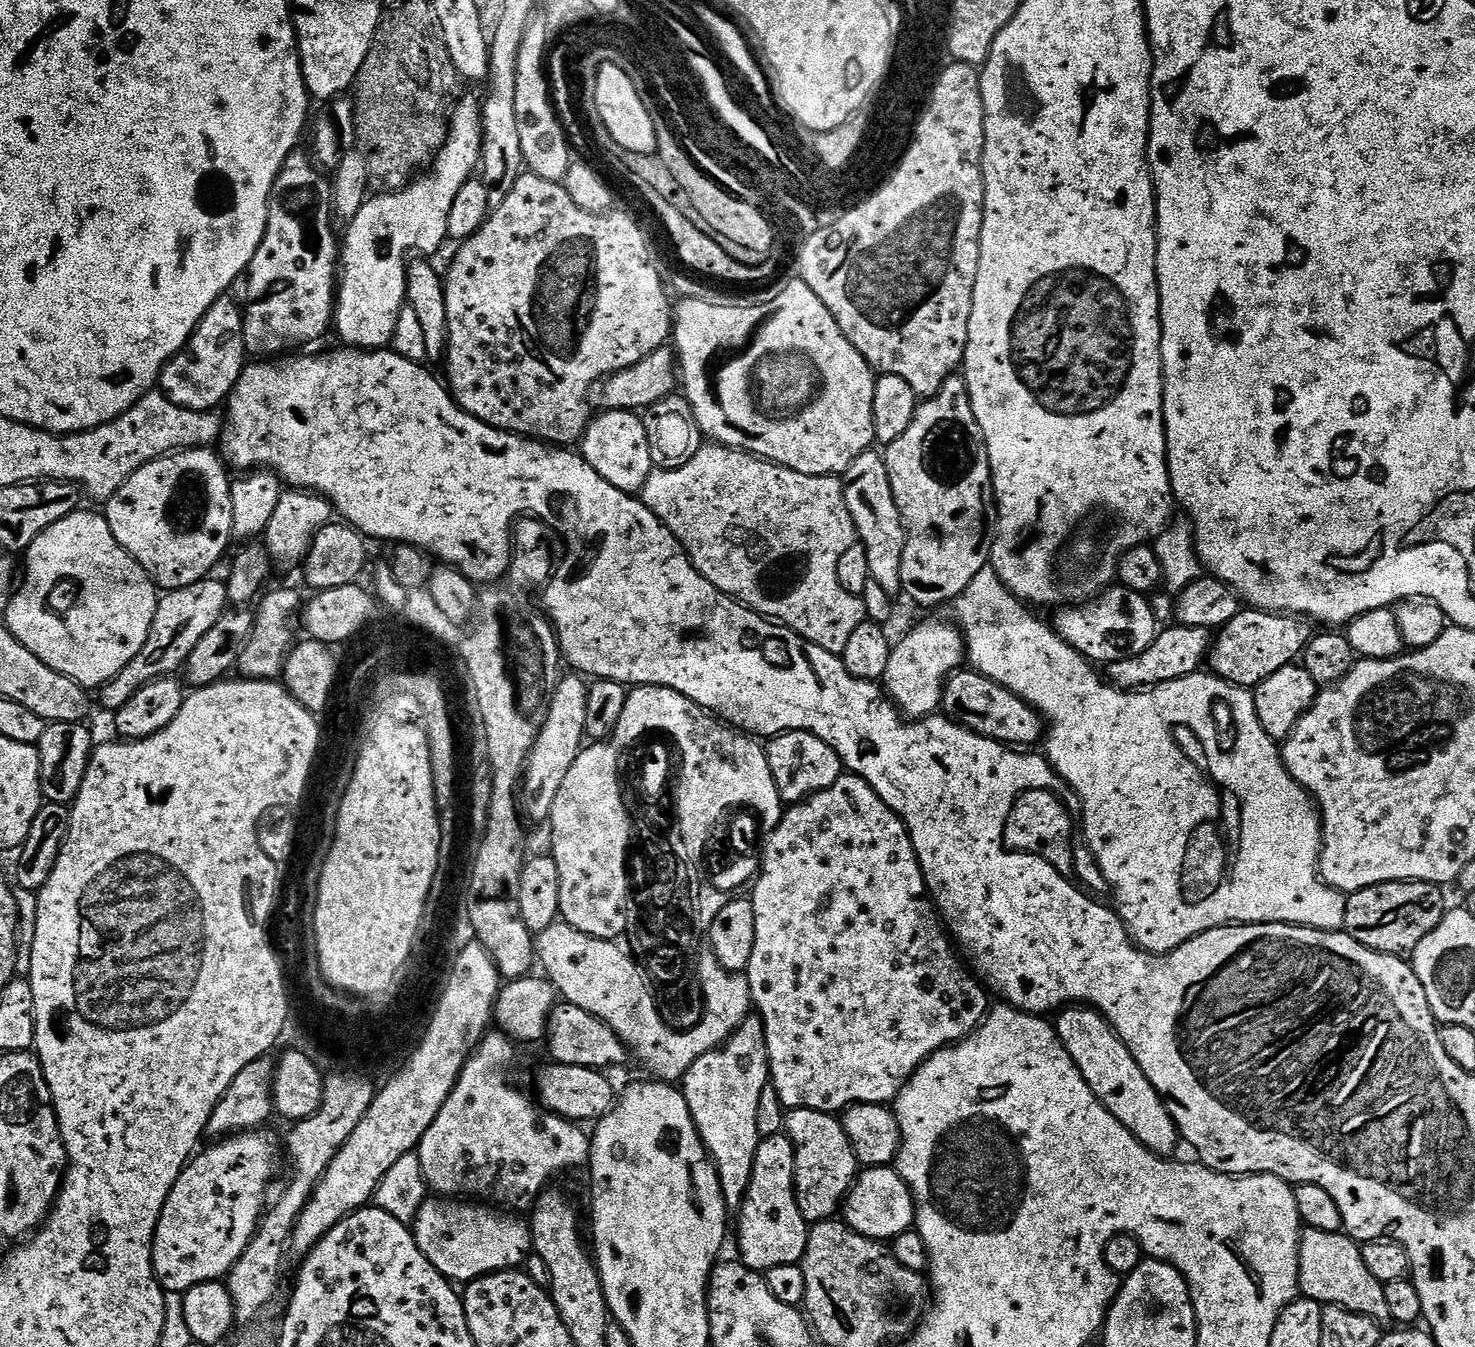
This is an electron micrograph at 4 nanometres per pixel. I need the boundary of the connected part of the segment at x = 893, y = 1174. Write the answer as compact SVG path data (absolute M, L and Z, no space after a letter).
M895 1167L864 1168L856 1177L842 1205L842 1219L855 1232L872 1240L891 1242L903 1232L913 1231L916 1223L916 1203L908 1184Z

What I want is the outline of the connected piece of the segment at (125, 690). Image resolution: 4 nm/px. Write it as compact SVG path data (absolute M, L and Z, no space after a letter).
M205 578L185 588L173 588L159 597L154 622L142 650L138 650L135 658L113 680L99 689L100 704L109 708L109 713L114 714L119 708L126 706L126 702L130 702L130 698L134 698L134 694L138 694L142 686L152 680L171 677L179 668L181 671L187 665L188 655L194 650L194 646L198 646L202 634L206 634L206 630L210 630L210 626L218 622L218 618L230 604L227 583L223 579L212 579Z

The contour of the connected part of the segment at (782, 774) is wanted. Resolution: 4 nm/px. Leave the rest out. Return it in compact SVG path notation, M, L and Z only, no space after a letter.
M783 732L767 741L770 772L777 783L778 794L783 803L791 806L801 804L808 797L834 786L842 775L840 756L822 738L809 732Z

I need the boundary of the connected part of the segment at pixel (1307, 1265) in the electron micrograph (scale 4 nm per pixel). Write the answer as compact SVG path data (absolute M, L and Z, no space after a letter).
M1305 1227L1300 1237L1300 1292L1303 1299L1317 1300L1321 1306L1337 1304L1346 1310L1366 1314L1381 1326L1390 1321L1384 1286L1362 1262L1360 1244L1343 1231L1323 1232Z

